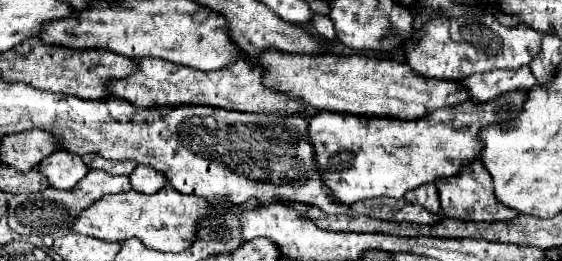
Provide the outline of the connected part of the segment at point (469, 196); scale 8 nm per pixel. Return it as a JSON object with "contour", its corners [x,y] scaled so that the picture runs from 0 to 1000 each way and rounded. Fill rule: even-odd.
{"contour":[[[854,613],[829,636],[815,674],[779,690],[776,720],[783,743],[786,820],[794,835],[815,835],[829,851],[886,851],[886,843],[911,843],[925,828],[918,820],[918,805],[904,805],[904,789],[897,789],[893,774],[883,774],[883,751],[875,728],[875,674],[868,667],[868,651]]]}

